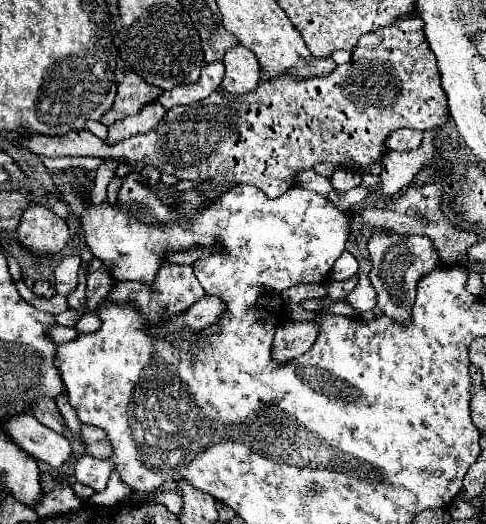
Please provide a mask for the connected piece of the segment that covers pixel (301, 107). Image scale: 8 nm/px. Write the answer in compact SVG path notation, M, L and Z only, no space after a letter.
M401 18L399 22L391 24L391 26L385 26L385 28L379 28L375 32L369 32L365 36L361 36L355 52L351 54L351 60L347 64L341 64L337 66L331 74L327 76L315 76L315 78L307 78L307 80L297 80L293 76L277 76L273 80L263 80L259 82L257 90L251 90L249 94L225 94L225 90L217 90L213 92L209 98L201 100L201 102L195 102L195 104L187 104L187 106L173 106L171 110L165 112L163 120L149 132L145 134L137 134L137 136L131 136L127 140L121 140L121 142L115 142L115 144L107 144L103 142L101 138L97 138L95 134L91 134L89 130L73 130L65 136L43 136L43 134L31 134L31 136L23 136L21 140L21 146L25 146L27 150L31 150L33 154L43 154L43 156L99 156L99 158L113 158L113 160L125 160L125 162L143 162L143 164L149 164L153 168L157 168L159 172L163 174L173 174L177 176L179 180L193 180L199 184L201 190L217 190L217 188L233 188L233 186L239 186L239 184L253 184L257 186L259 190L263 190L269 198L277 198L281 196L283 192L287 192L291 186L295 186L295 176L301 172L301 170L311 170L317 162L329 162L329 164L335 164L335 166L357 166L361 168L363 172L371 172L371 174L379 174L381 172L381 156L385 154L385 138L393 132L393 130L399 130L399 128L413 128L413 130L427 130L427 128L437 128L437 126L443 126L451 120L451 114L449 114L449 104L447 104L447 96L441 88L441 80L439 80L439 70L437 70L437 64L435 64L435 56L433 52L429 50L427 46L427 40L423 36L423 22L421 18Z

